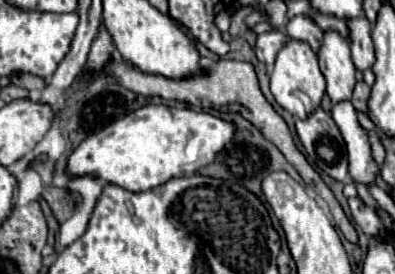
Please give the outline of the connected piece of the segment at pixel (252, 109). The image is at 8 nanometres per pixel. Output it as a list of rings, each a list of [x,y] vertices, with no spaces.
[[[221,59],[217,61],[211,69],[207,69],[199,79],[181,79],[181,81],[173,81],[173,79],[163,79],[159,75],[147,75],[147,73],[141,73],[141,71],[135,71],[127,65],[117,65],[117,63],[109,63],[107,71],[115,77],[117,83],[121,83],[123,87],[127,87],[129,91],[133,93],[139,93],[139,95],[145,95],[145,97],[163,97],[163,99],[173,99],[173,101],[183,101],[183,103],[189,103],[197,109],[203,109],[203,111],[211,111],[211,107],[233,107],[235,111],[239,109],[239,113],[249,121],[253,123],[255,127],[261,129],[263,137],[267,141],[271,141],[283,155],[285,159],[297,169],[297,173],[303,177],[305,185],[309,189],[313,189],[315,193],[319,193],[323,197],[323,201],[329,205],[329,211],[339,227],[339,231],[345,235],[347,241],[351,243],[357,243],[357,231],[355,227],[349,223],[349,219],[345,217],[339,201],[335,199],[335,195],[331,193],[331,189],[323,183],[323,179],[319,177],[319,173],[307,163],[307,159],[303,157],[303,153],[295,147],[295,141],[291,137],[291,131],[287,127],[287,123],[281,119],[281,115],[269,105],[269,101],[263,97],[261,89],[259,89],[259,79],[255,75],[255,67],[251,63],[241,63],[241,61],[229,61],[229,59]]]

